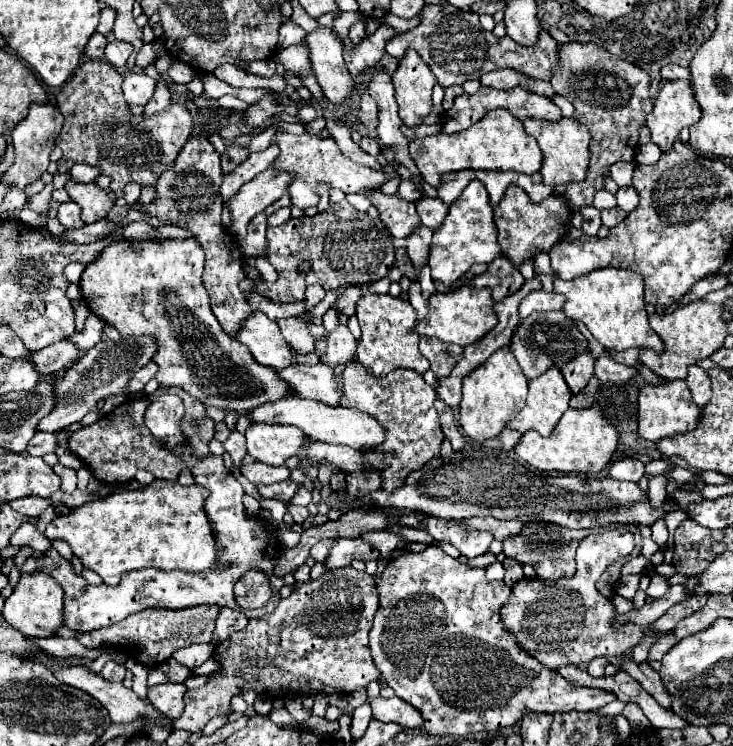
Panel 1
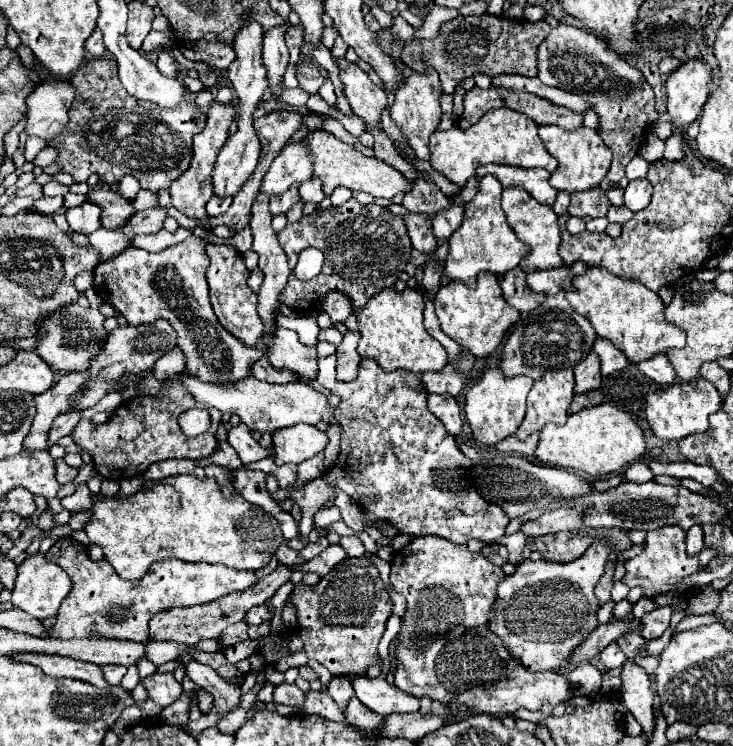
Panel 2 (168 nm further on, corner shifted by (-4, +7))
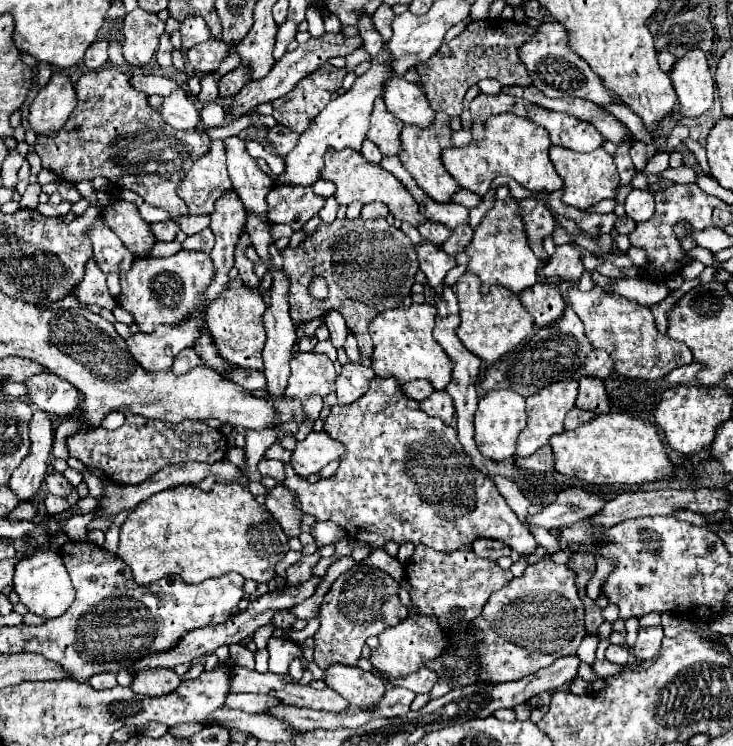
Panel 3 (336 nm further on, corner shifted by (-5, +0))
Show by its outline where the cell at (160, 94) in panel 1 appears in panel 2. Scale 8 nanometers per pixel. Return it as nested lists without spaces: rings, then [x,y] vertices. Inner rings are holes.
[[[165,50],[159,52],[159,60],[157,60],[157,68],[161,74],[169,76],[169,78],[175,78],[177,76],[177,62],[173,60],[173,56]]]

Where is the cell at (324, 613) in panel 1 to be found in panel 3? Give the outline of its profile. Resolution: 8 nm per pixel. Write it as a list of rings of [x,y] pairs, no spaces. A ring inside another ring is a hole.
[[[354,565],[350,571],[340,575],[322,603],[320,629],[314,635],[316,665],[320,669],[326,669],[336,661],[342,665],[356,665],[360,651],[370,635],[378,635],[382,629],[398,625],[410,615],[410,609],[400,603],[398,593],[400,585],[388,573],[376,567]]]

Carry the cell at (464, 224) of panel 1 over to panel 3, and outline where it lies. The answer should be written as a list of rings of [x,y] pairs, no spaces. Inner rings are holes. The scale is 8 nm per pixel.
[[[498,187],[494,209],[476,227],[474,239],[466,247],[466,253],[470,255],[468,271],[476,273],[482,279],[482,293],[486,293],[492,285],[502,285],[518,295],[522,289],[532,287],[535,283],[554,282],[554,279],[545,279],[538,275],[538,269],[544,265],[544,261],[530,251],[524,227],[520,225],[522,225],[522,209],[518,207],[518,201],[510,195],[508,187]]]

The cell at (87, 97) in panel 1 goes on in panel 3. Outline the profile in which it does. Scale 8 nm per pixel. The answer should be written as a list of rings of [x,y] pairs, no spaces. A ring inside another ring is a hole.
[[[102,67],[98,71],[90,71],[88,75],[80,77],[76,83],[76,97],[78,105],[72,111],[68,123],[64,123],[62,131],[58,131],[56,137],[44,137],[38,135],[34,151],[42,159],[42,167],[54,171],[58,177],[62,177],[68,183],[80,183],[80,181],[92,181],[94,177],[106,177],[110,183],[114,183],[120,189],[130,189],[138,193],[146,203],[182,213],[186,215],[186,203],[178,199],[176,187],[182,183],[182,175],[190,171],[192,157],[200,159],[210,151],[210,139],[202,129],[194,131],[174,131],[168,127],[168,123],[162,123],[160,111],[152,109],[146,101],[146,95],[136,91],[130,85],[130,77],[122,73],[116,67]]]

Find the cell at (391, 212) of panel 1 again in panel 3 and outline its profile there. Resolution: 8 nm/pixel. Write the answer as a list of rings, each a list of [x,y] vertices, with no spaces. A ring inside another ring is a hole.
[[[430,243],[416,247],[416,253],[418,253],[420,269],[424,271],[428,285],[434,289],[436,295],[440,295],[442,287],[444,287],[444,277],[450,269],[456,267],[456,259]]]

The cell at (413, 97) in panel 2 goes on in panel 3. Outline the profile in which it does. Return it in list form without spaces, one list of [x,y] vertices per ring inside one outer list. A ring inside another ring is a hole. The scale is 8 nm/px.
[[[442,111],[436,113],[436,119],[432,123],[432,127],[428,129],[418,129],[418,127],[404,127],[400,141],[402,141],[402,153],[400,153],[400,161],[402,165],[412,173],[412,177],[416,179],[416,183],[420,185],[420,189],[430,195],[430,199],[438,201],[438,203],[450,203],[452,195],[460,189],[458,183],[454,183],[454,179],[450,177],[450,173],[446,171],[446,167],[442,167],[442,151],[446,147],[454,147],[450,141],[452,129],[450,129],[450,117],[444,115]]]

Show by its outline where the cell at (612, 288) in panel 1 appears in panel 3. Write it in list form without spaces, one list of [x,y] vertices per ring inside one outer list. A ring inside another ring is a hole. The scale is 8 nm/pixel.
[[[576,287],[568,289],[568,301],[574,307],[576,315],[584,323],[586,337],[594,349],[606,351],[614,361],[614,371],[628,379],[660,379],[672,369],[690,365],[692,355],[684,343],[670,339],[668,335],[658,333],[654,317],[648,307],[624,299],[620,295],[606,295],[600,287],[582,293]]]

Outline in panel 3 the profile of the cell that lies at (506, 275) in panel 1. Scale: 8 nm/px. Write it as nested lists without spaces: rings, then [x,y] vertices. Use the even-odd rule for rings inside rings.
[[[544,283],[524,289],[520,293],[520,301],[524,303],[524,307],[530,309],[538,327],[556,323],[566,311],[566,303],[564,303],[560,291],[552,285],[544,285]]]

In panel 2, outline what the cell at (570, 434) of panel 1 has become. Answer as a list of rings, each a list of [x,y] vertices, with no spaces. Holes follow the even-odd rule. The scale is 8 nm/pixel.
[[[599,404],[569,414],[569,420],[563,426],[547,424],[539,432],[535,458],[547,466],[569,468],[575,472],[583,472],[591,478],[605,478],[609,474],[621,472],[627,464],[635,462],[643,452],[643,430],[635,424],[635,420],[627,412],[611,404]]]

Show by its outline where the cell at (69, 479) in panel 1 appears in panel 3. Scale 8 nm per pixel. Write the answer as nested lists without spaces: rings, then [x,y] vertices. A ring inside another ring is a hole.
[[[50,473],[46,477],[46,489],[52,493],[52,495],[58,495],[58,497],[68,497],[68,493],[72,491],[72,485],[64,479],[62,473]]]

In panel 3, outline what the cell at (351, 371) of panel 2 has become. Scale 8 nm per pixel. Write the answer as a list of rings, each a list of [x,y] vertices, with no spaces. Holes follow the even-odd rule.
[[[346,363],[336,383],[338,403],[348,405],[358,401],[366,393],[366,387],[370,387],[370,379],[374,379],[374,371],[370,367],[360,363]]]

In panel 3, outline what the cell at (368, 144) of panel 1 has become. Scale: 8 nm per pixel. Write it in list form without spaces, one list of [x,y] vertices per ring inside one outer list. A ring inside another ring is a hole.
[[[366,139],[366,141],[362,143],[360,153],[362,153],[370,163],[380,163],[380,161],[382,161],[382,153],[380,153],[380,149],[378,149],[376,143],[372,143],[370,139]]]

